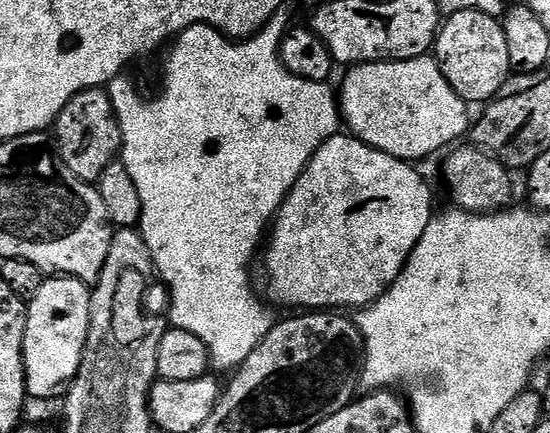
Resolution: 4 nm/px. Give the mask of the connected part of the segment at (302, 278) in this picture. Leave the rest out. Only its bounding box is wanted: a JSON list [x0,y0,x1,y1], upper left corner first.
[264,135,436,311]

